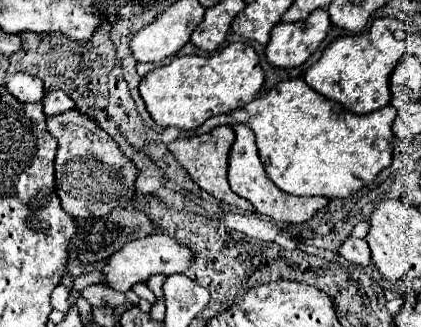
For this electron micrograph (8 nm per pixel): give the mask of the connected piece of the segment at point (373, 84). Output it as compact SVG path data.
M375 19L371 29L359 35L337 37L323 51L321 59L311 65L305 73L305 81L311 89L323 97L341 103L351 113L365 115L389 105L389 77L395 69L395 63L405 53L405 23L399 19Z

